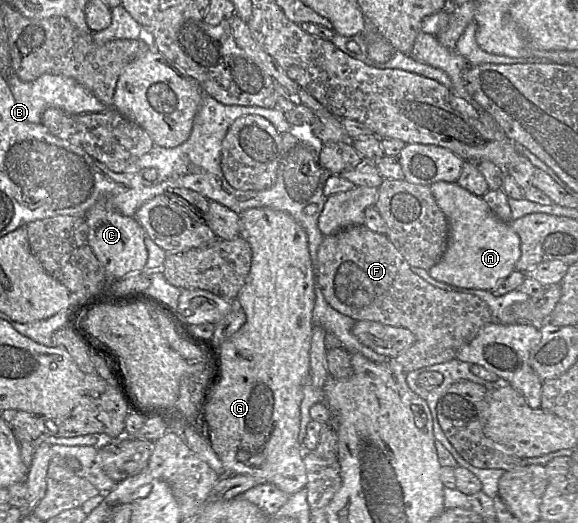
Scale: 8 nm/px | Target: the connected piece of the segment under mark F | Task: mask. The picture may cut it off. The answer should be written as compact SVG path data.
M365 225L350 226L323 238L318 250L315 278L325 301L339 313L355 321L405 328L414 334L415 343L410 348L388 359L398 363L406 373L455 359L462 346L471 341L485 325L493 322L488 305L481 299L470 294L445 291L427 283L412 272L387 235L373 232Z

